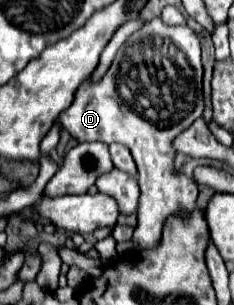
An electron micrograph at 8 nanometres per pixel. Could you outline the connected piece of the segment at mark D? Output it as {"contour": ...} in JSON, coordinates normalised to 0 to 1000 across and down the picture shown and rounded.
{"contour":[[[654,66],[645,79],[662,79],[645,85],[645,111],[679,111],[739,131],[739,144],[799,184],[808,197],[799,243],[765,236],[748,256],[714,256],[705,269],[679,269],[671,256],[679,223],[662,223],[645,203],[620,203],[620,197],[594,197],[594,203],[560,197],[568,144],[603,131],[603,125],[560,125],[509,164],[483,216],[457,230],[432,269],[389,275],[389,256],[363,262],[355,282],[329,295],[312,341],[252,380],[269,420],[303,446],[321,446],[338,466],[423,459],[466,472],[474,459],[474,466],[534,472],[560,492],[594,557],[594,616],[603,616],[594,689],[585,689],[594,734],[568,761],[568,793],[585,800],[594,820],[645,820],[671,807],[714,715],[808,708],[833,689],[842,603],[833,590],[748,557],[739,544],[748,498],[731,466],[739,466],[739,446],[808,420],[825,393],[850,387],[868,367],[868,302],[859,302],[868,223],[859,223],[859,151],[850,151],[842,111],[799,79],[705,85],[679,66]]]}

